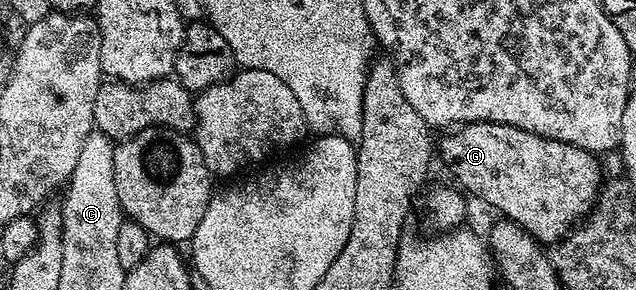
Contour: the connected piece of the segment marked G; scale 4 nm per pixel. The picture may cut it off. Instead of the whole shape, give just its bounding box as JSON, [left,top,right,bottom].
[438,123,602,245]

